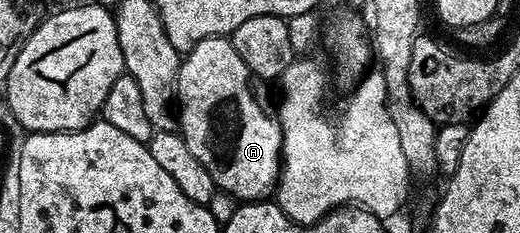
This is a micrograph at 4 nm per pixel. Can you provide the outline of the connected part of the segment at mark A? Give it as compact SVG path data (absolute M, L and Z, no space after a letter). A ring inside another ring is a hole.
M219 37L217 39L205 39L200 41L188 52L185 52L184 58L178 65L178 85L176 88L176 127L182 136L182 140L188 145L188 150L194 154L196 161L200 161L200 165L204 165L204 169L208 169L209 176L212 177L215 188L221 194L229 195L235 201L262 201L267 198L266 195L275 190L278 186L278 177L282 165L282 127L278 123L277 118L254 96L254 91L250 88L252 84L252 76L248 65L244 65L244 61L240 61L240 53L236 53L236 49L231 45L229 38Z

